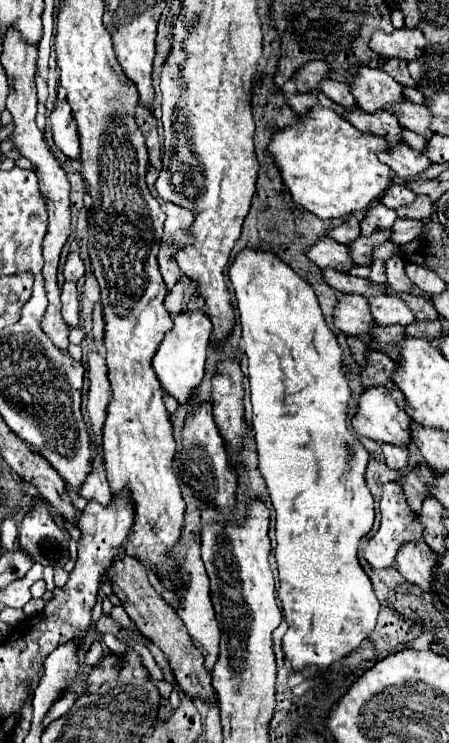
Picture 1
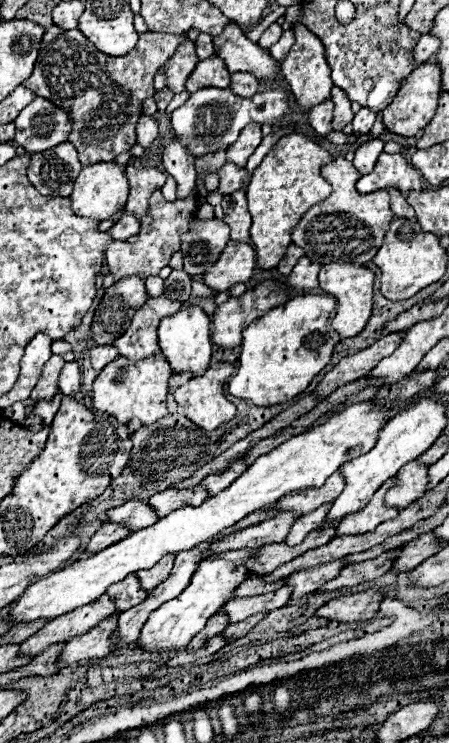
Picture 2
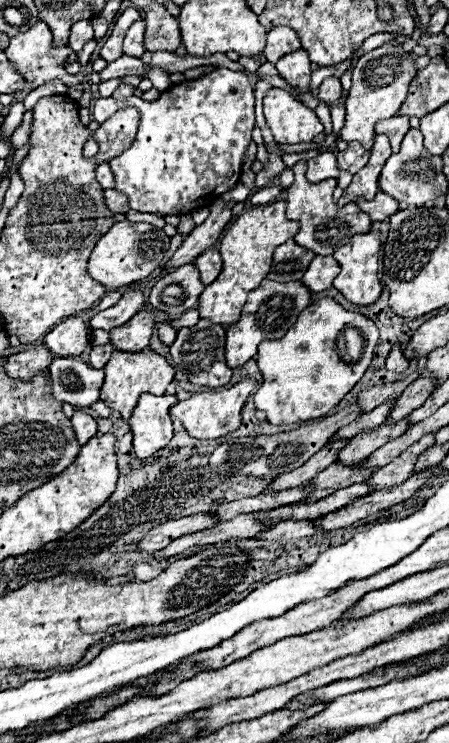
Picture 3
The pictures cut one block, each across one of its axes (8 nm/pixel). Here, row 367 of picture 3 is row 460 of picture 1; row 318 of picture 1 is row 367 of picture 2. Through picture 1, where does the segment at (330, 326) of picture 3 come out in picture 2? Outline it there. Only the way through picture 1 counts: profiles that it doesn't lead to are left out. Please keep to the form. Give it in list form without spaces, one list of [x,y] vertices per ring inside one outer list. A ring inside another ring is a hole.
[[[296,296],[268,310],[242,332],[240,368],[228,382],[228,392],[258,406],[276,406],[302,394],[314,376],[330,364],[334,340],[328,334],[328,320],[336,300],[330,296]]]

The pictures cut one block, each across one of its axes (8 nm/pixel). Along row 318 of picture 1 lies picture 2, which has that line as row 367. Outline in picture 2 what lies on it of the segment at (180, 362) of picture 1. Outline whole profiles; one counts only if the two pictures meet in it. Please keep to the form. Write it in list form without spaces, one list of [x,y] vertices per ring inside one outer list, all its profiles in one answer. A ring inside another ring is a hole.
[[[182,308],[174,316],[168,316],[160,322],[158,328],[158,344],[164,356],[168,358],[174,372],[190,372],[192,376],[200,376],[210,366],[212,342],[210,342],[210,318],[200,308]]]

